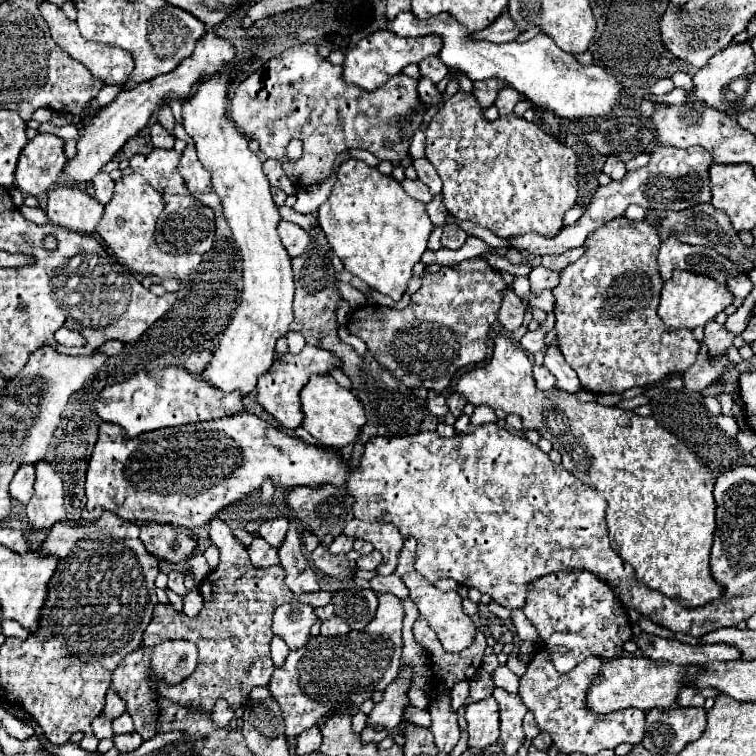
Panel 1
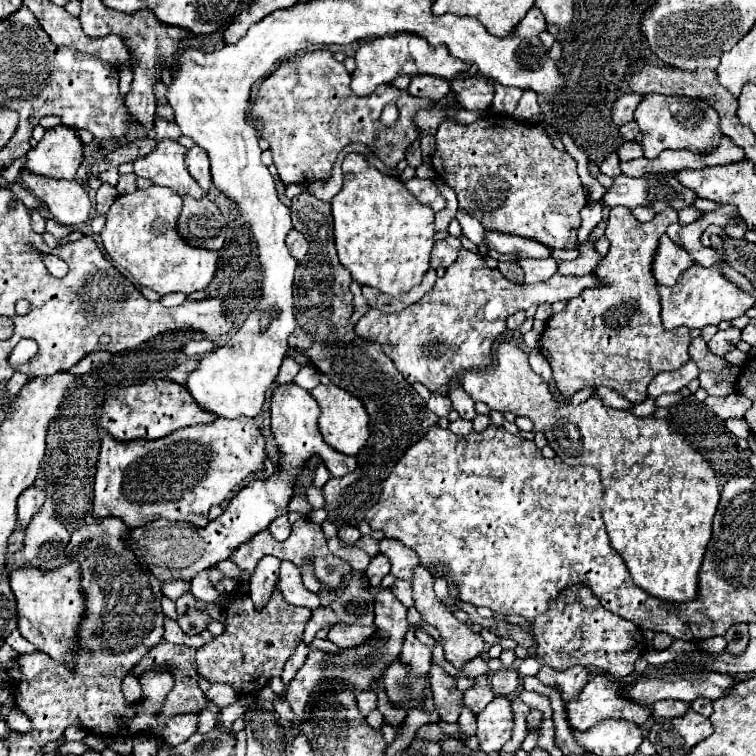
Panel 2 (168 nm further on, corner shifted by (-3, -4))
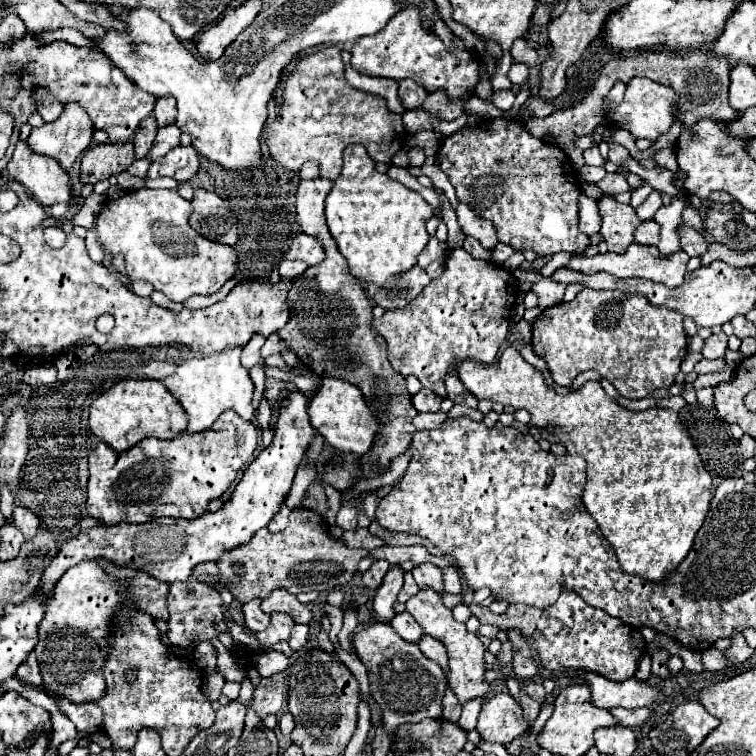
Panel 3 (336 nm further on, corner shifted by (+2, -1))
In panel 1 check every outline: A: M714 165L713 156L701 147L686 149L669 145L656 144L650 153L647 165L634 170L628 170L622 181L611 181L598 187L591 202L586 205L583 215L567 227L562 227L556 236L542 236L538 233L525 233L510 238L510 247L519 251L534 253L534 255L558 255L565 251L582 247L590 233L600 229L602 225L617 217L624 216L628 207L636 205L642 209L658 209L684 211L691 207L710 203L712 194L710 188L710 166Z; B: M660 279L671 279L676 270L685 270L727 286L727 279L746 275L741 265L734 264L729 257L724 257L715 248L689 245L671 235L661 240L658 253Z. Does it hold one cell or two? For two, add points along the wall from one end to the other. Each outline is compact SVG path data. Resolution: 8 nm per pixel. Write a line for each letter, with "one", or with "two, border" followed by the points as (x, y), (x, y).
A: one
B: one

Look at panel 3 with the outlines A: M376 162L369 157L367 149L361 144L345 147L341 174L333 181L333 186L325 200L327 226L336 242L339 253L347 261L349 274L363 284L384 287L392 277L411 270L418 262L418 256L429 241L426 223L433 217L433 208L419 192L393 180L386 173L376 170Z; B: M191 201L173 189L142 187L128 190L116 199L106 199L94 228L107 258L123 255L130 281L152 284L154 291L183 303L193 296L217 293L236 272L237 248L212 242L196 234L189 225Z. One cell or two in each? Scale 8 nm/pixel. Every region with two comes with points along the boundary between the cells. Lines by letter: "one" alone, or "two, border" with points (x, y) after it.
A: one
B: one

